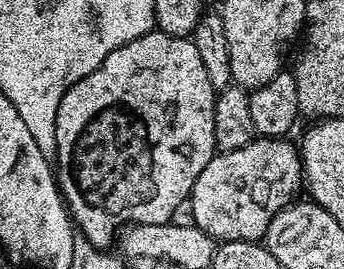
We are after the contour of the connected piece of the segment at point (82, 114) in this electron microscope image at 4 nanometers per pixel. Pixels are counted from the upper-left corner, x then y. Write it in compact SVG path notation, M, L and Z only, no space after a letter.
M153 31L142 35L133 41L127 41L122 47L110 51L103 63L90 75L86 75L78 83L74 83L62 95L62 103L58 107L56 116L56 155L55 175L60 187L60 195L64 204L68 206L75 228L87 239L91 245L104 251L108 244L116 237L116 232L123 225L135 227L137 225L166 225L174 215L174 207L183 200L191 198L192 188L202 175L206 163L216 156L214 143L214 103L217 90L210 83L210 75L206 75L206 66L202 64L202 55L198 55L198 47L188 37L172 37L168 33Z

